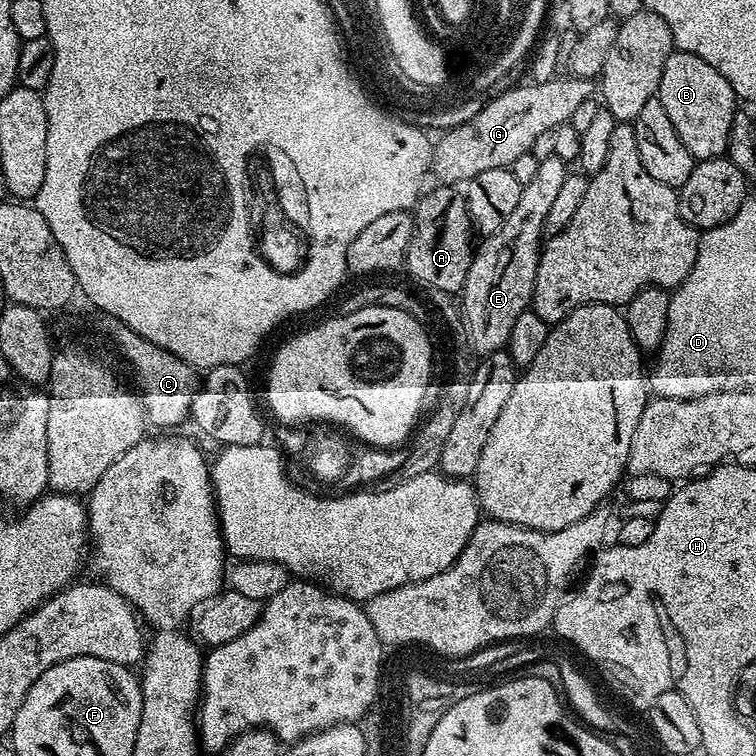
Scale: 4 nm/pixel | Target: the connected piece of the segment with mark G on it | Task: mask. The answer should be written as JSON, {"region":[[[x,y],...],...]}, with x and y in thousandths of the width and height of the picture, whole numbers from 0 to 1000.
{"region":[[[731,103],[710,111],[697,108],[689,116],[652,126],[639,139],[635,149],[627,151],[623,163],[591,171],[571,198],[570,231],[593,246],[608,246],[643,225],[676,222],[680,209],[704,200],[706,188],[718,175],[734,175],[741,164],[757,157],[759,146],[784,126],[782,106]]]}

